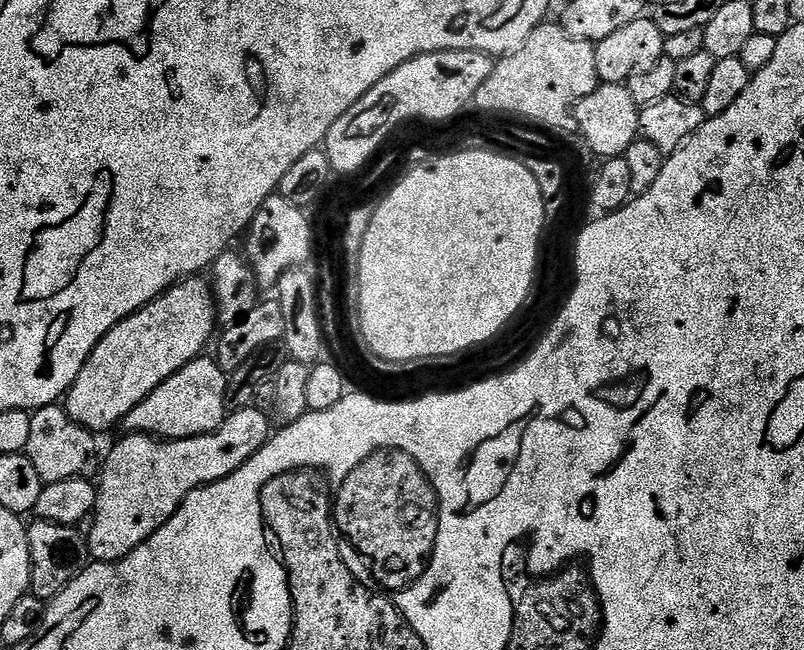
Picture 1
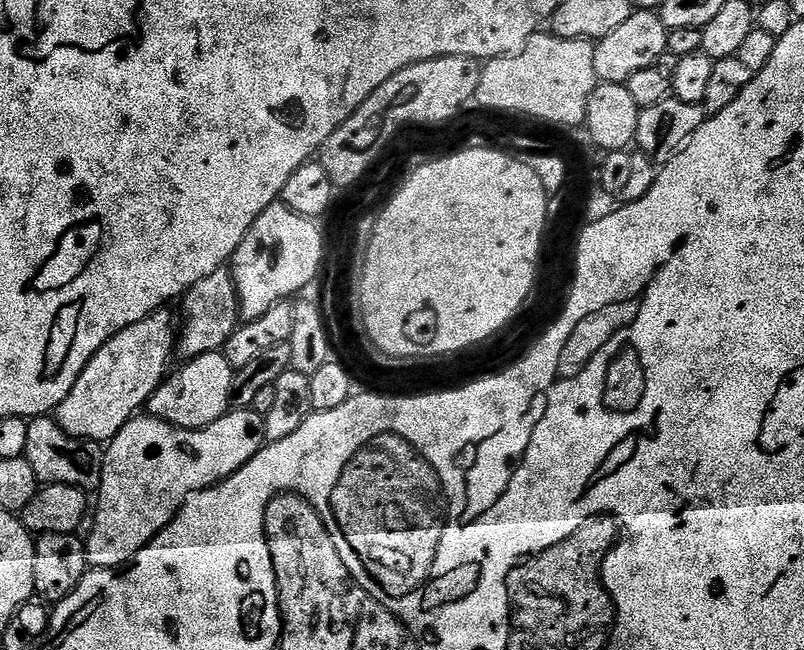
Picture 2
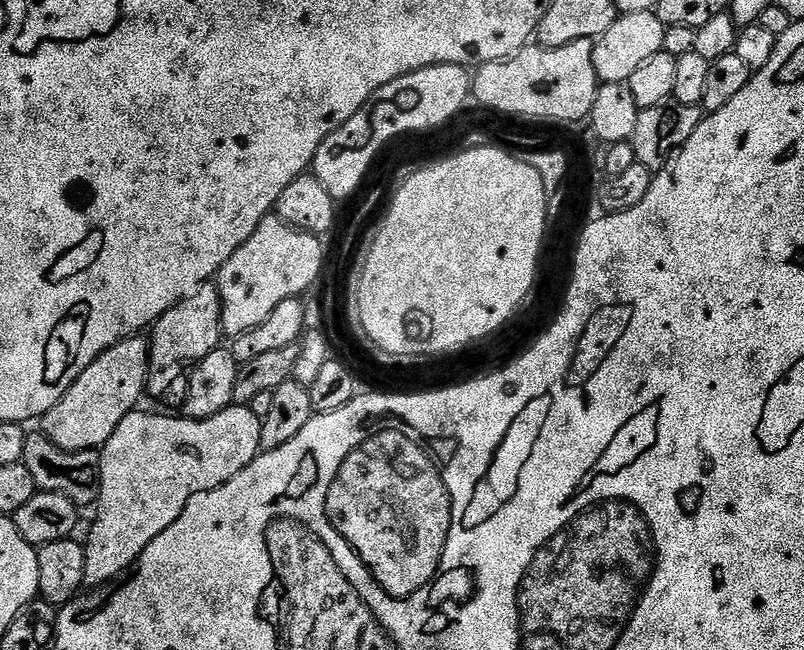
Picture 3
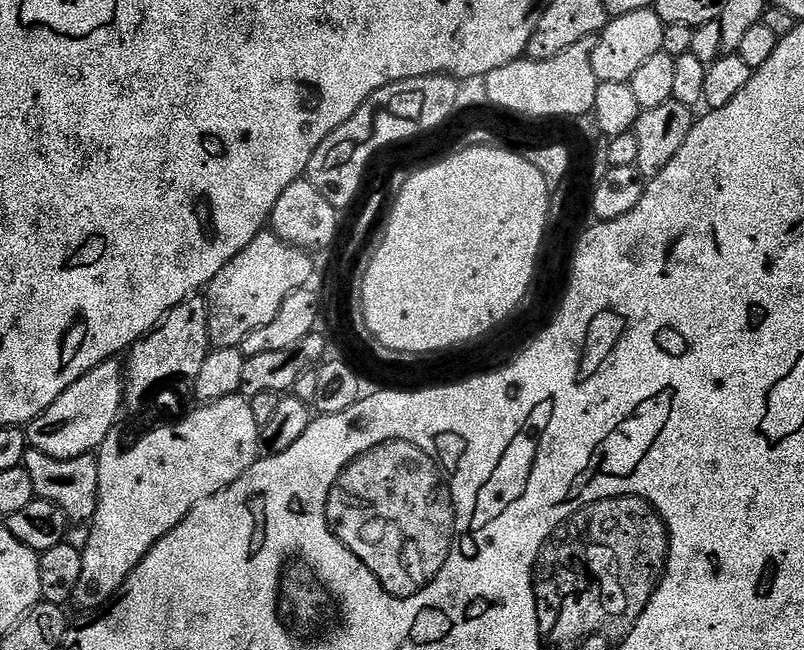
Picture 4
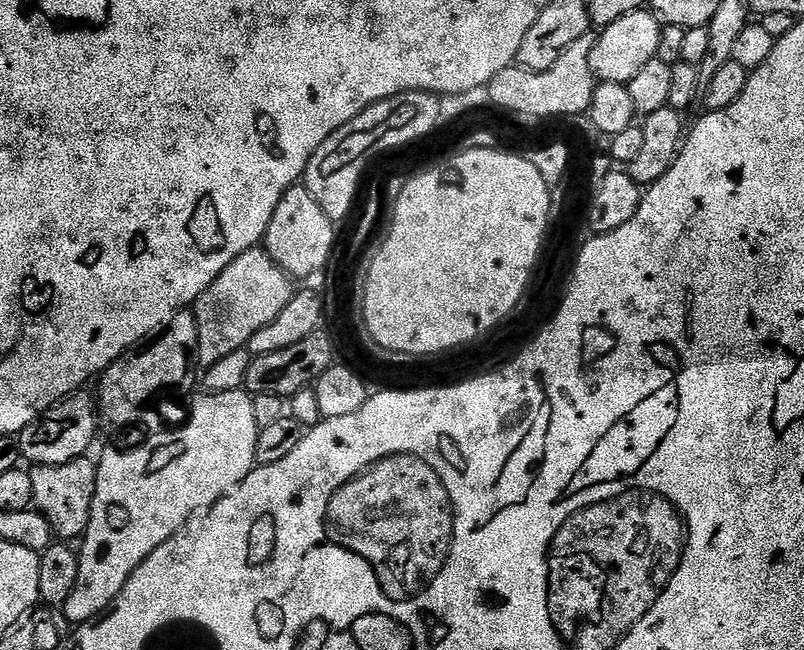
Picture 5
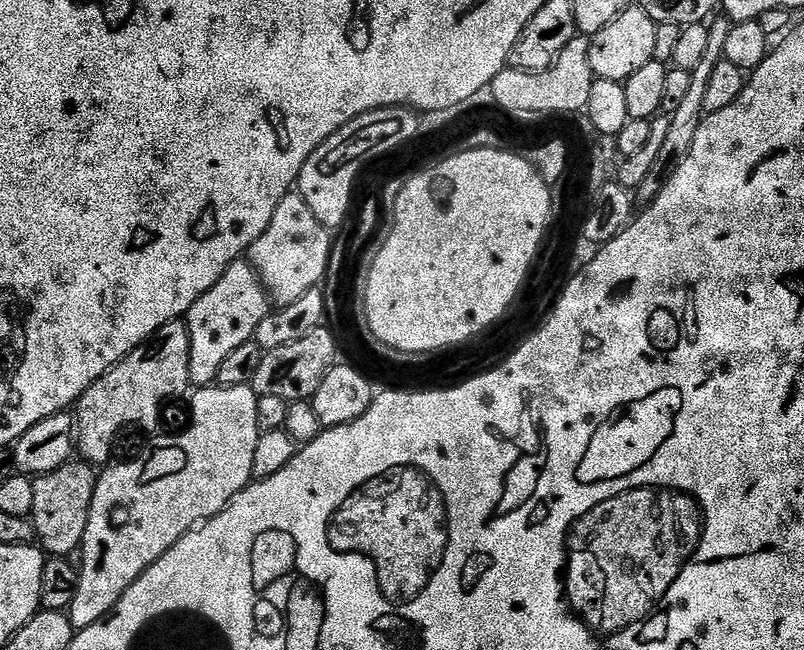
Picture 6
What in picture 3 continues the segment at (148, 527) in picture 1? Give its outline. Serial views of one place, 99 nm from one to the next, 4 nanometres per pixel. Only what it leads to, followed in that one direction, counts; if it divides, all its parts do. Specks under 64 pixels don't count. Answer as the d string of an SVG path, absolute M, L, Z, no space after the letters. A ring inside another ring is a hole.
M233 406L214 414L214 418L206 418L205 420L190 420L177 416L147 416L143 410L131 412L126 414L126 418L122 418L122 422L118 422L118 430L114 430L114 434L110 434L110 438L105 442L100 452L100 498L94 505L96 521L93 522L92 529L88 532L88 540L86 539L84 544L84 553L86 554L85 585L99 586L107 584L109 580L114 580L117 576L127 572L132 563L140 557L142 550L146 550L146 546L150 546L150 542L154 542L154 538L158 538L158 534L162 534L162 530L166 530L166 526L174 526L178 514L182 514L182 510L186 510L186 502L190 502L190 498L194 498L194 494L205 492L206 490L214 490L218 486L230 482L230 478L234 478L234 474L242 471L251 460L255 460L261 453L261 420L252 413L251 407Z

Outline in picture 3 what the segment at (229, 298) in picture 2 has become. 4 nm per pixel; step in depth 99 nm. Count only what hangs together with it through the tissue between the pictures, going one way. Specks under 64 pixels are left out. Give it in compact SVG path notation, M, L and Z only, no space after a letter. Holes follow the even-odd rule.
M209 282L198 286L194 294L166 310L150 329L147 395L160 396L171 390L175 380L183 381L206 354L221 347L223 336L222 302L216 285Z

